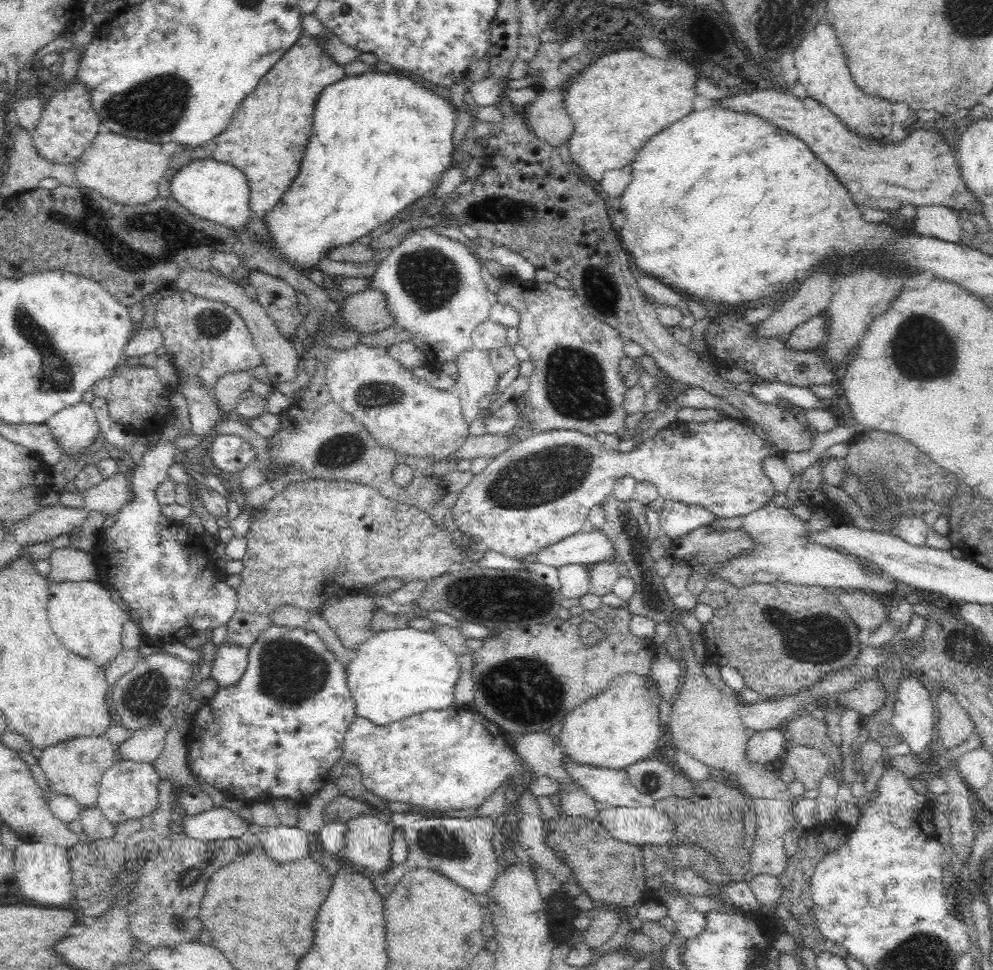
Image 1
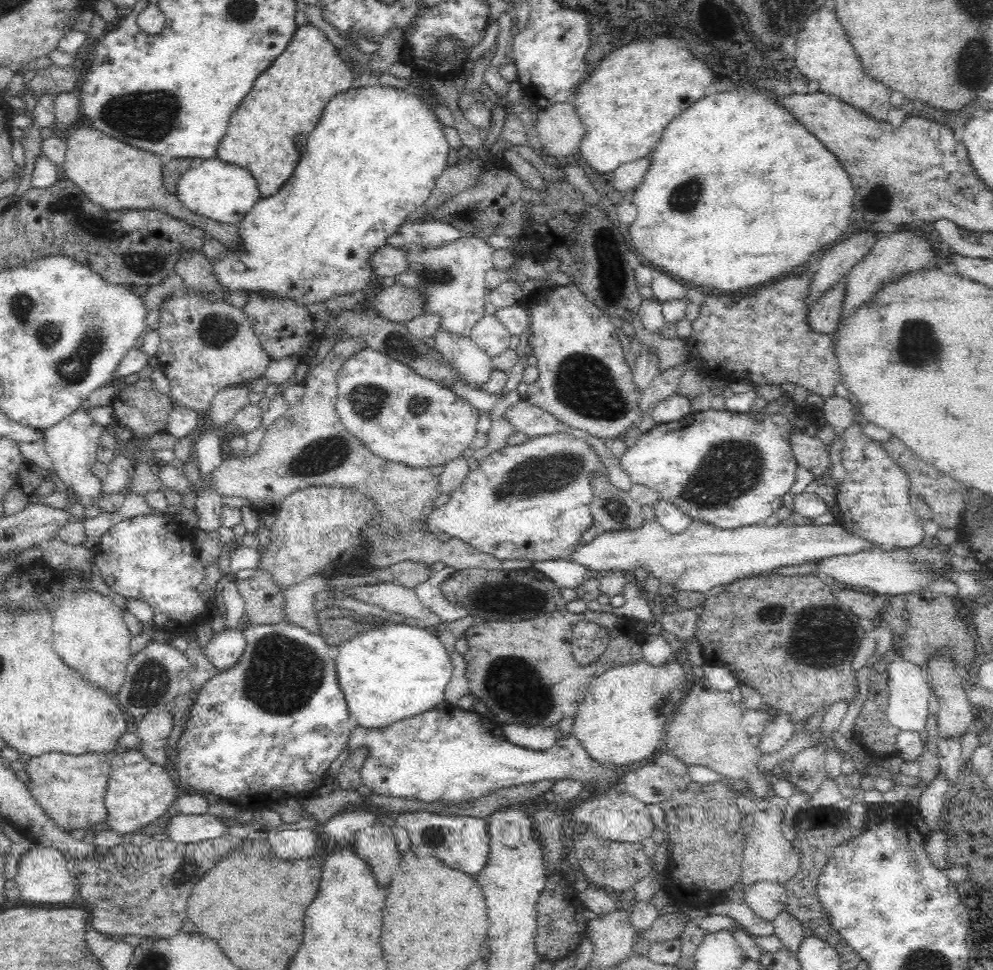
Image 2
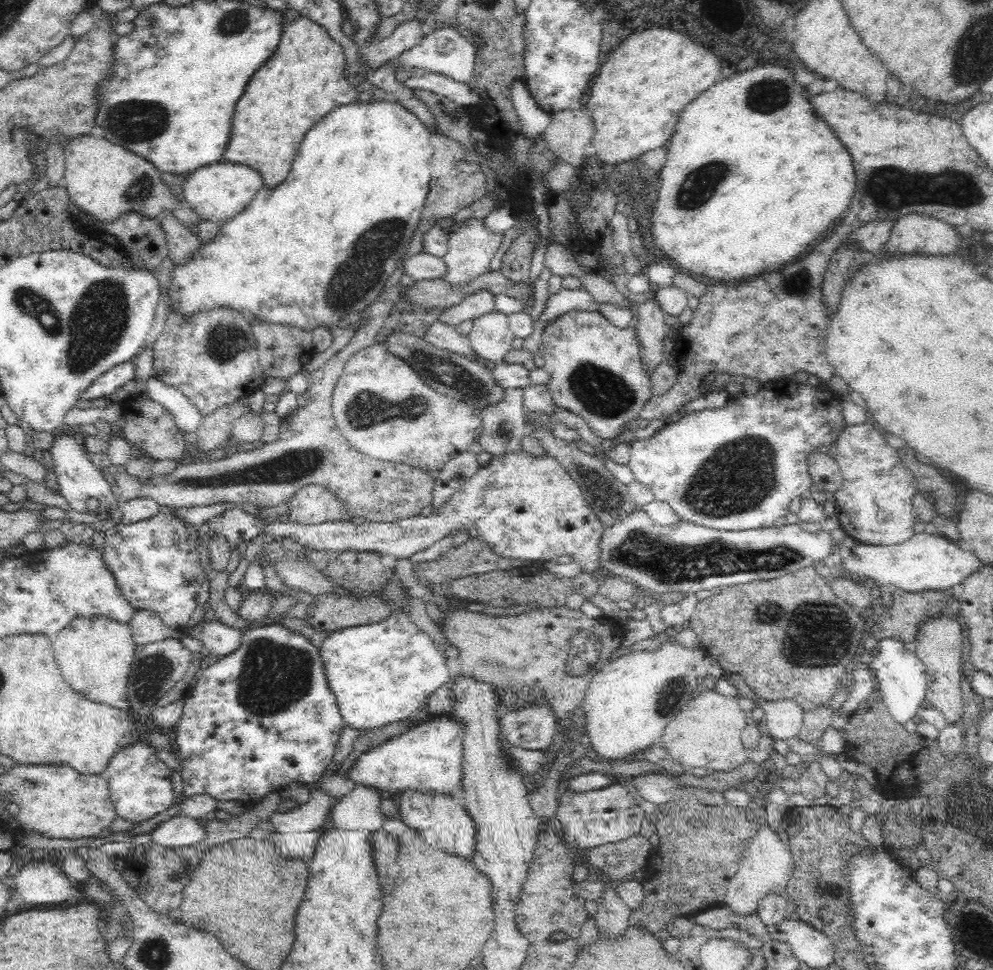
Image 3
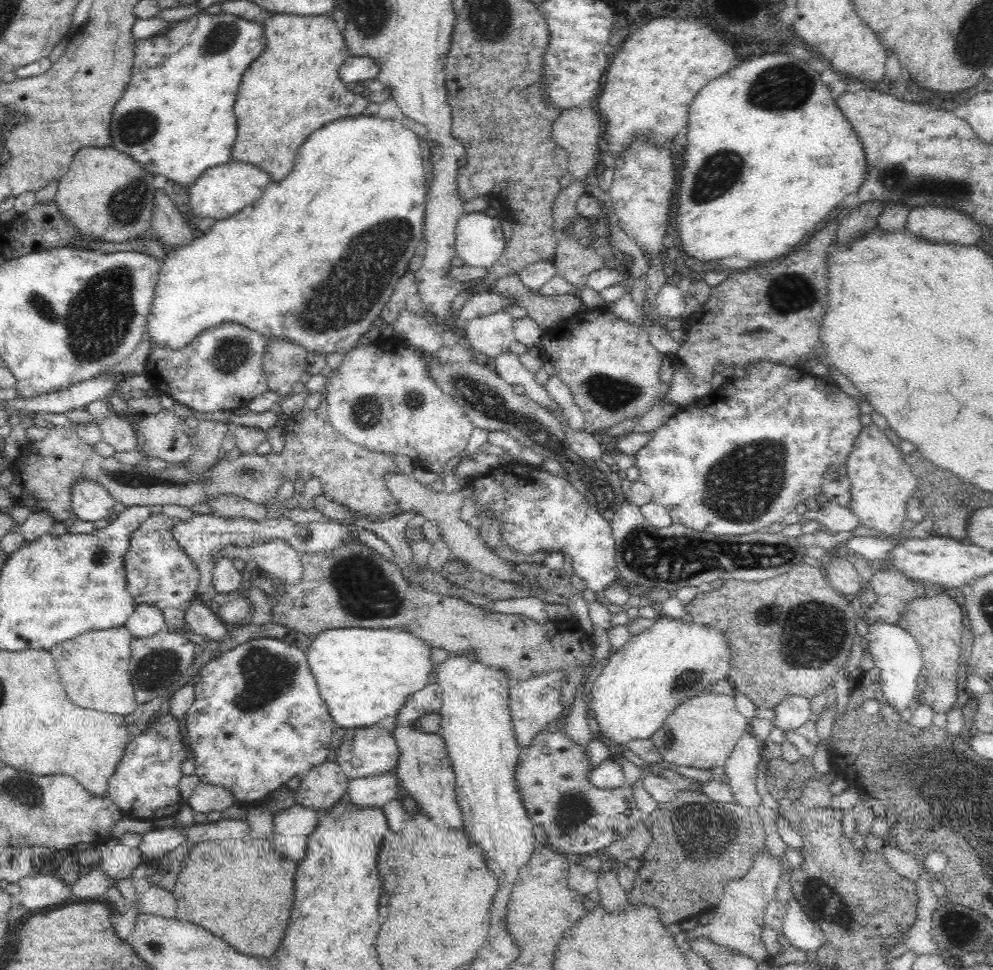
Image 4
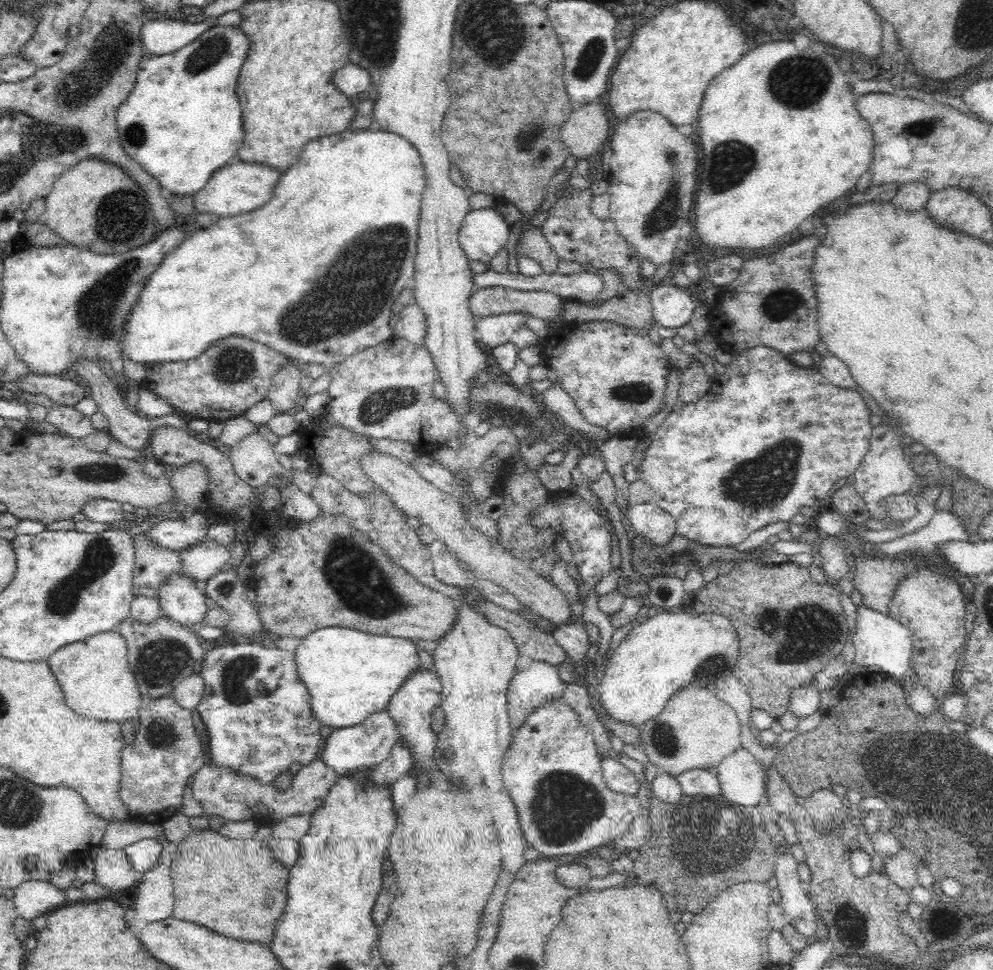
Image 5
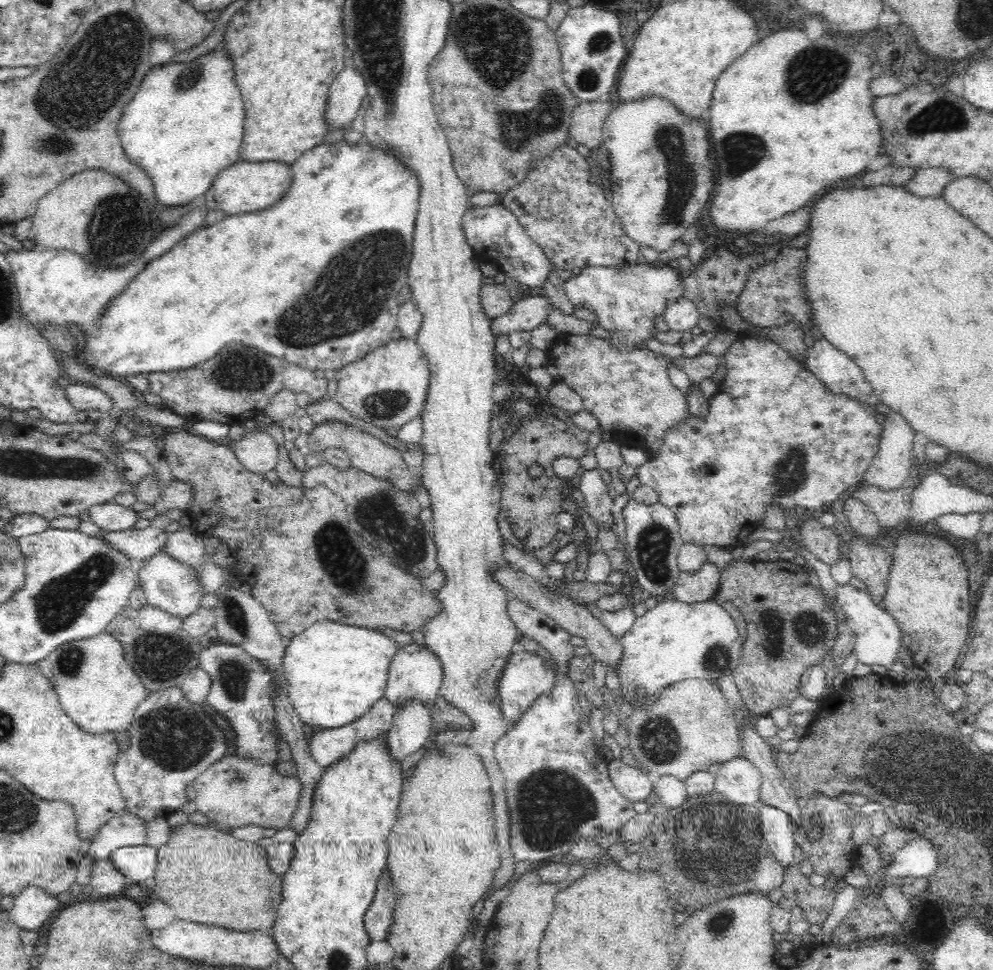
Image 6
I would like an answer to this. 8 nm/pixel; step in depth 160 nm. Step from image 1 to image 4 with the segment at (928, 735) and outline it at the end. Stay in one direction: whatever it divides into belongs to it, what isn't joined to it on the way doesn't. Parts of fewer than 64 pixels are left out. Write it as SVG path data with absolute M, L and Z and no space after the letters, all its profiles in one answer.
M875 623L869 626L866 635L871 662L880 669L879 690L884 697L885 704L902 714L906 708L911 710L910 702L916 700L918 678L924 668L922 649L916 639L899 625Z

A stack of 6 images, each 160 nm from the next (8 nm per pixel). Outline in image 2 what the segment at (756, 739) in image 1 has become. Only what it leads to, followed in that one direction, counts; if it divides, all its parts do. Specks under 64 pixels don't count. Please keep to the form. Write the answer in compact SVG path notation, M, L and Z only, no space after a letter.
M773 711L773 714L774 718L759 735L756 748L760 754L770 754L780 750L793 737L796 729L788 713Z

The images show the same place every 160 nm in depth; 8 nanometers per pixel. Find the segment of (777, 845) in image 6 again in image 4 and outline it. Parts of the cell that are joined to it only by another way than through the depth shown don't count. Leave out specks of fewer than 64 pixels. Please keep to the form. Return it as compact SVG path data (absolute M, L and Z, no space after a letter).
M791 899L786 907L785 920L780 932L788 943L805 953L816 952L827 942L822 930L808 919L794 899Z

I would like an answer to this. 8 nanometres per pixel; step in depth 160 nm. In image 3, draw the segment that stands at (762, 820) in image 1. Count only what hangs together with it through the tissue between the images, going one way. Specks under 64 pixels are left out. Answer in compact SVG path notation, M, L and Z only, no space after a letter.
M765 821L760 830L757 830L756 834L750 838L739 863L739 870L728 882L723 905L728 905L739 916L755 914L760 898L771 893L780 895L785 891L794 874L794 864L796 862L788 842L782 841L777 832Z

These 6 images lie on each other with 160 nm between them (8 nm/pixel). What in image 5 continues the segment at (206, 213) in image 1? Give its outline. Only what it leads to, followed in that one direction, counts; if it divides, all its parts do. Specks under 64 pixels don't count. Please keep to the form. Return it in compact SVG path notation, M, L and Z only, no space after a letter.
M236 156L228 164L219 167L216 172L212 173L206 185L191 195L192 202L194 202L198 213L214 213L219 217L236 216L250 212L272 198L273 190L280 179L280 175L280 171L271 166L244 162Z

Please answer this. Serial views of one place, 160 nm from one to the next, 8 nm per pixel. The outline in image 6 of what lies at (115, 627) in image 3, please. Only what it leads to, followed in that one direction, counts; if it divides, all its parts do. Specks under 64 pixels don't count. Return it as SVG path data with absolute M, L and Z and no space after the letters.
M107 631L83 641L64 643L37 664L42 674L52 683L57 695L60 696L62 710L72 718L76 726L90 734L127 730L132 724L137 706L148 695L138 675L127 665L122 643Z

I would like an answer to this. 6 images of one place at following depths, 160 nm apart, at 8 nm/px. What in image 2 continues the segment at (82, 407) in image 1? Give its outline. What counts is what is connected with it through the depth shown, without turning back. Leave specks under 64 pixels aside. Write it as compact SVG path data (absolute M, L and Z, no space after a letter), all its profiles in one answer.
M81 408L61 422L44 430L44 445L55 466L57 476L68 486L70 491L77 494L85 507L94 504L98 499L98 492L101 491L101 480L92 475L92 465L97 461L100 437L103 432L104 427L88 415L88 410Z

